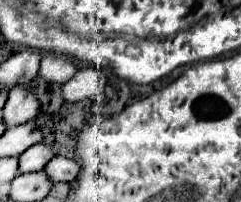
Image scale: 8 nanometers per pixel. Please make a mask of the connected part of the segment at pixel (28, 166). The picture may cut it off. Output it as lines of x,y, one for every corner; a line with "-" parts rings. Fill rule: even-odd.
37,143
31,145
25,153
21,153
19,157
19,171
21,173
33,173
33,171
41,171
57,153
53,151
51,145
47,143

